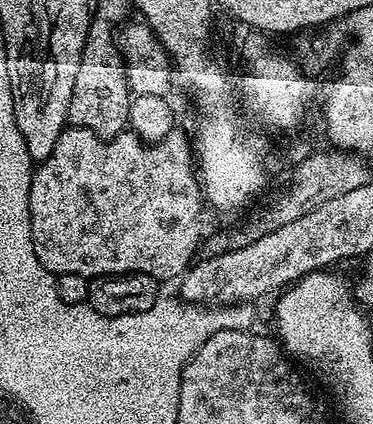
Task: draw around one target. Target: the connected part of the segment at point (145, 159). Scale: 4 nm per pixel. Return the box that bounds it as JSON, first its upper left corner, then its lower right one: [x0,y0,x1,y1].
[30,128,204,283]

